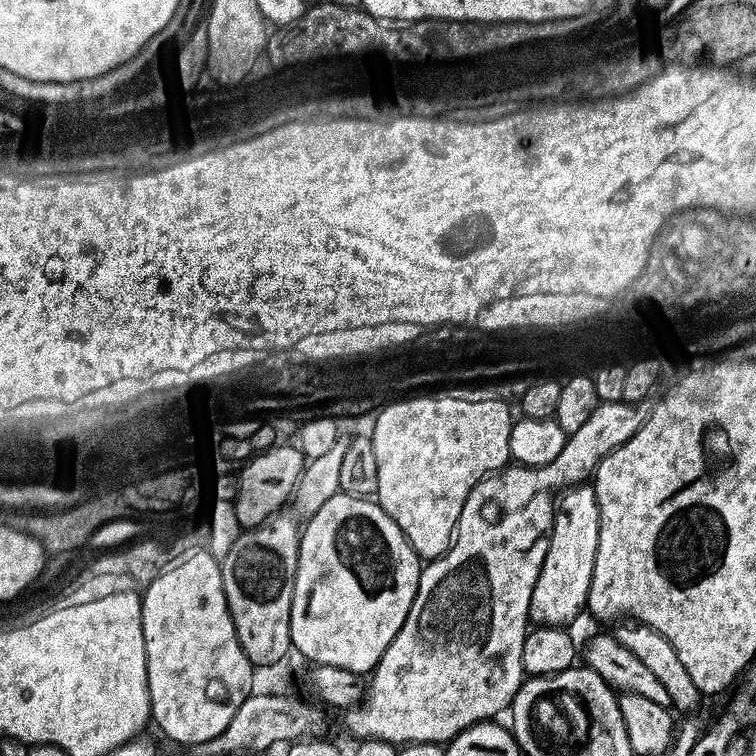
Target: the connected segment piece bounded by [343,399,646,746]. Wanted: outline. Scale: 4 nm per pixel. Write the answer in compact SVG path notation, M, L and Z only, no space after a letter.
M621 399L605 400L597 403L594 414L578 430L567 433L562 451L554 462L546 462L546 466L537 468L526 468L523 466L508 466L503 470L491 475L486 480L479 480L470 490L466 498L466 506L462 506L462 514L456 523L456 534L452 538L452 545L447 548L441 556L429 560L420 569L418 578L418 590L414 602L410 606L410 614L406 614L406 622L402 622L402 630L394 634L394 642L386 646L386 654L376 664L370 673L370 679L366 684L364 699L343 713L344 724L348 732L356 736L357 741L361 740L385 740L397 746L405 744L439 744L452 740L462 730L469 728L471 724L480 724L484 720L492 720L500 711L511 705L514 694L518 694L520 685L526 679L526 673L522 666L522 646L526 642L530 631L530 594L534 594L534 582L538 582L538 574L542 574L542 562L546 562L546 550L550 550L550 534L554 526L554 514L556 513L556 502L561 492L566 488L575 488L583 484L595 473L596 467L622 442L634 438L642 426L646 412L640 404L629 404Z

